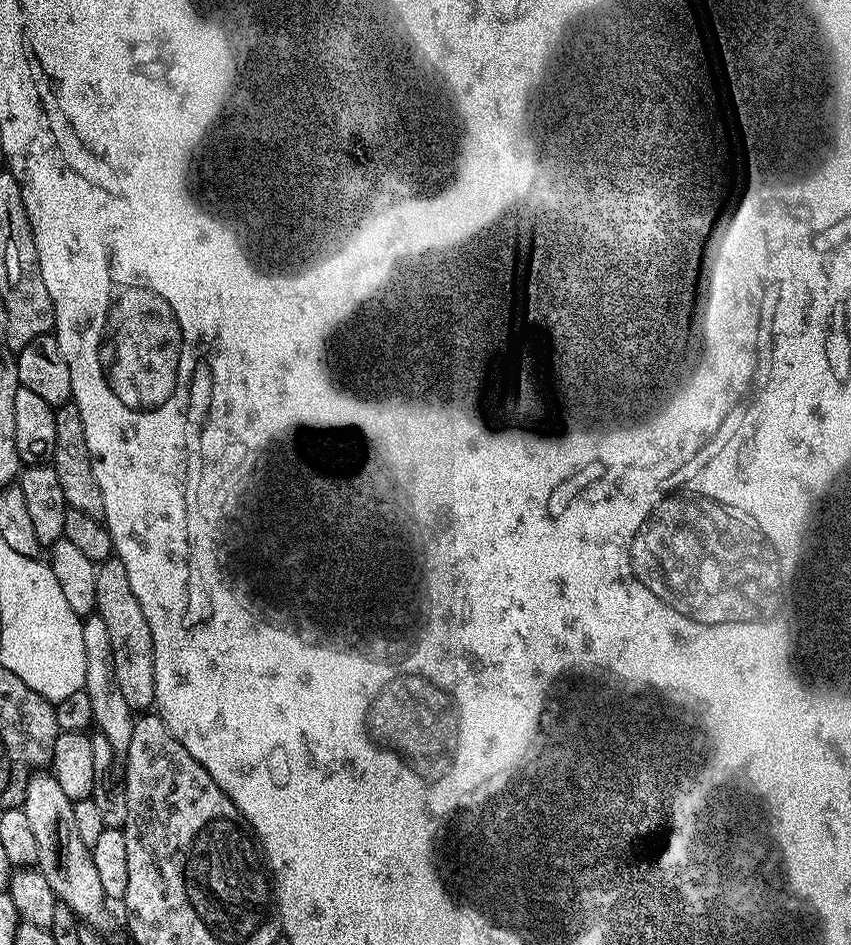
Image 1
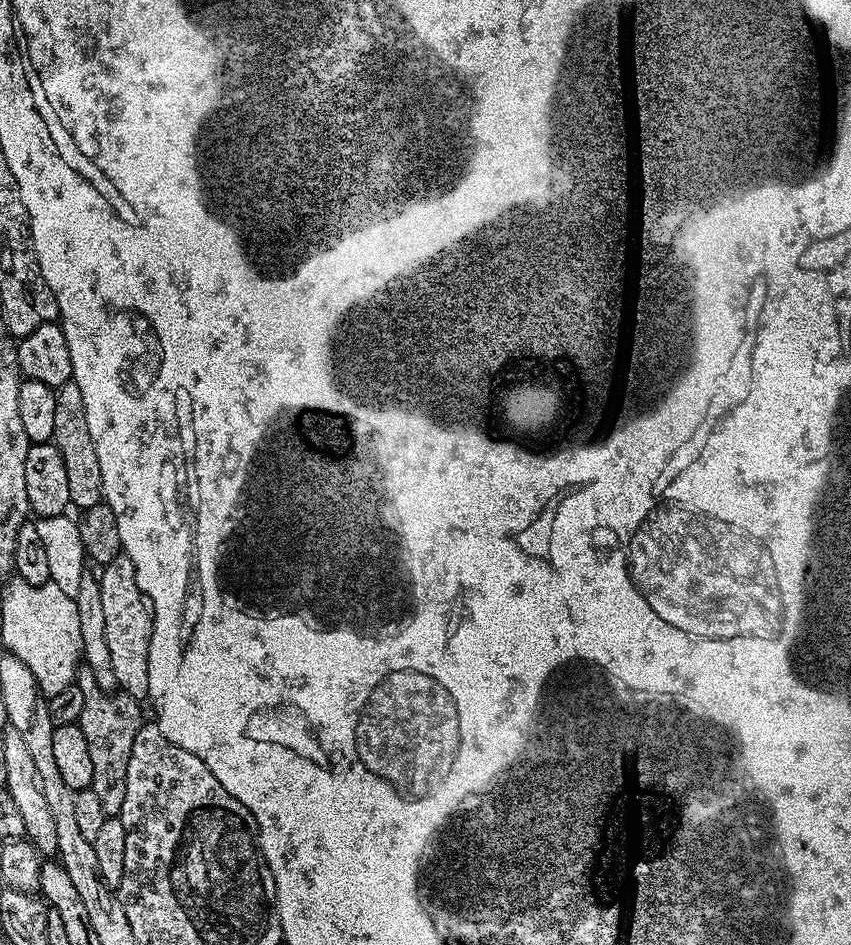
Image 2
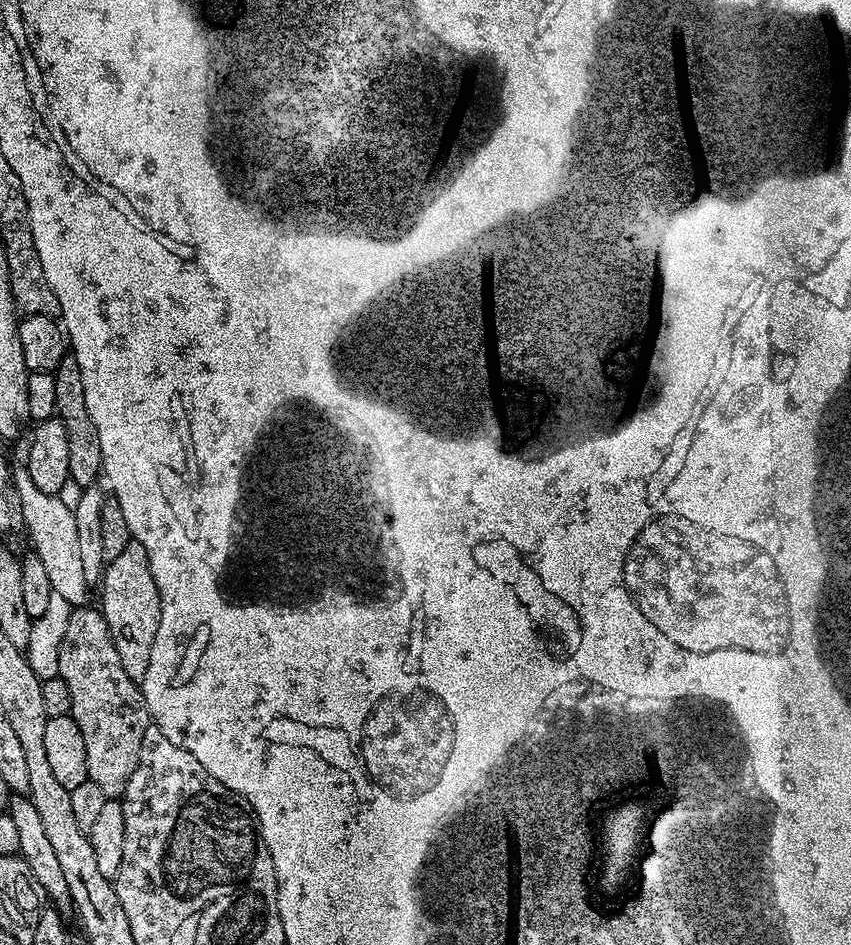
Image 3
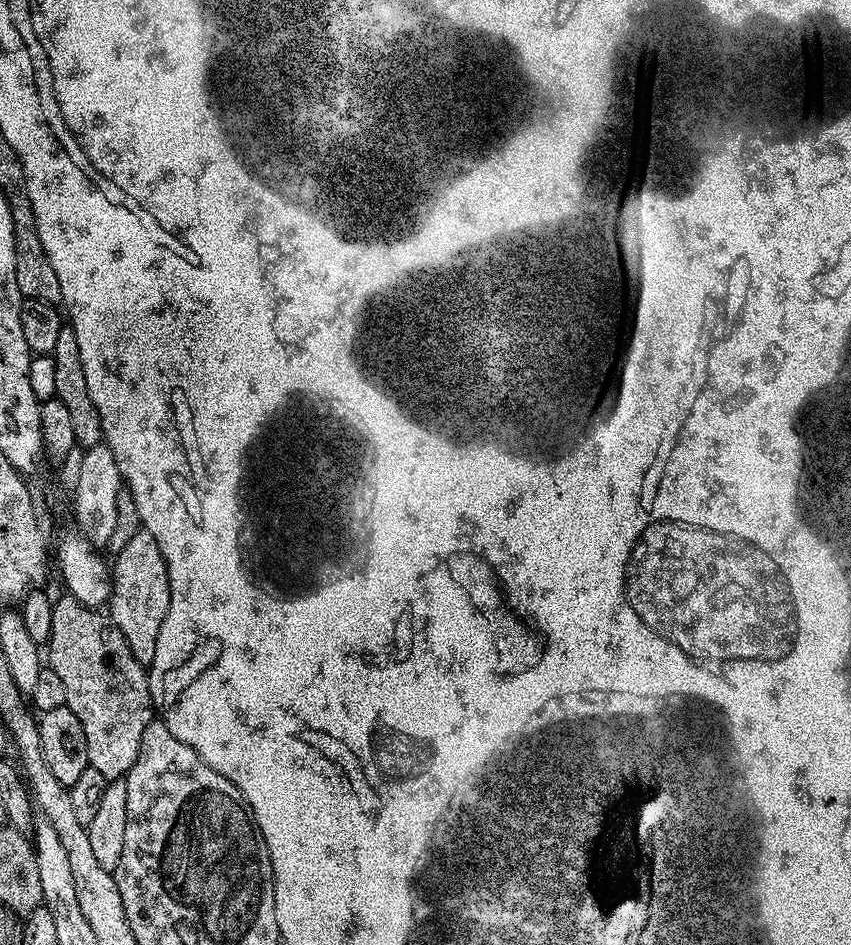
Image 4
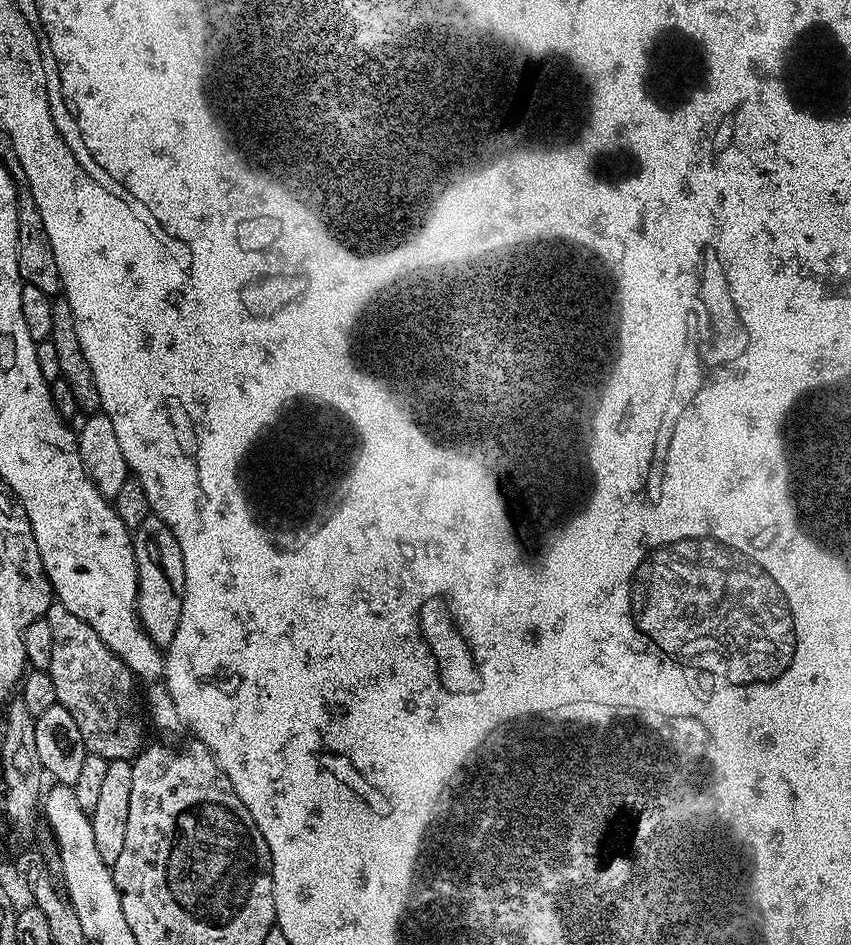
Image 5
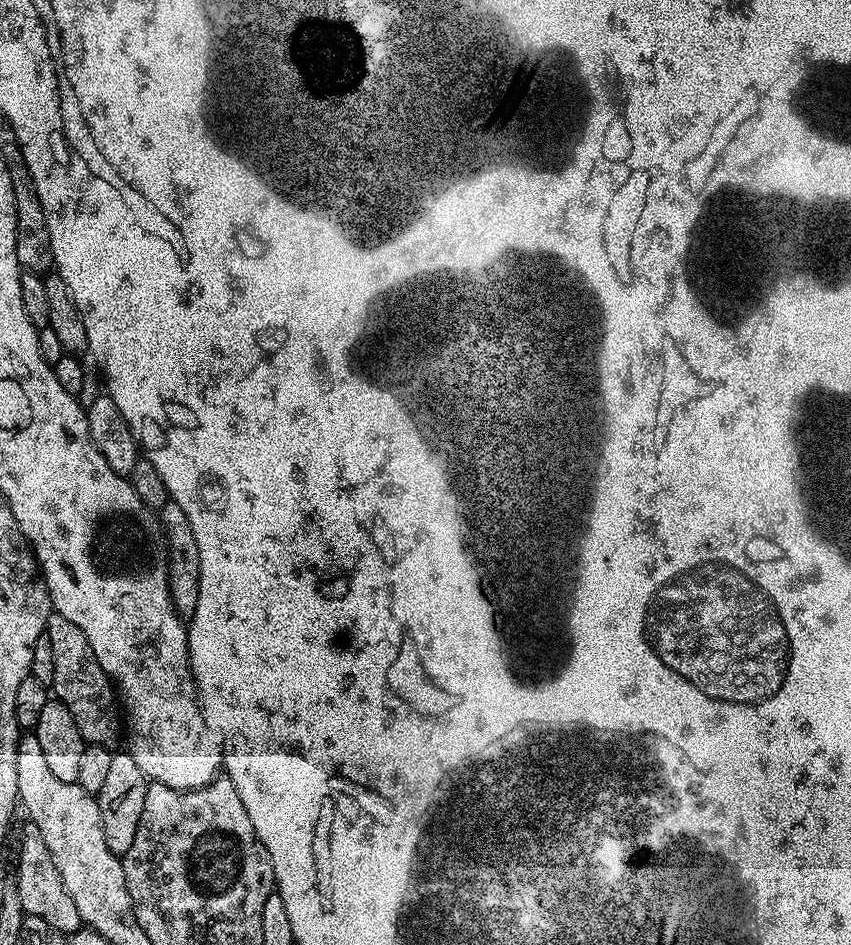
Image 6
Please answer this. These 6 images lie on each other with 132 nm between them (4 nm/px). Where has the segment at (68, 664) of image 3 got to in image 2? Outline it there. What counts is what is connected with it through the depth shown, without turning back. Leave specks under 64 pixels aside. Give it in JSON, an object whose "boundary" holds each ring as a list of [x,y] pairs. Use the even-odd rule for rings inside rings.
{"boundary":[[[79,673],[78,683],[84,695],[82,714],[78,721],[82,734],[90,746],[90,763],[94,765],[92,792],[98,794],[105,817],[119,817],[122,802],[126,802],[126,766],[130,766],[130,746],[134,746],[134,734],[142,723],[137,697],[109,694],[98,686],[92,673]]]}

